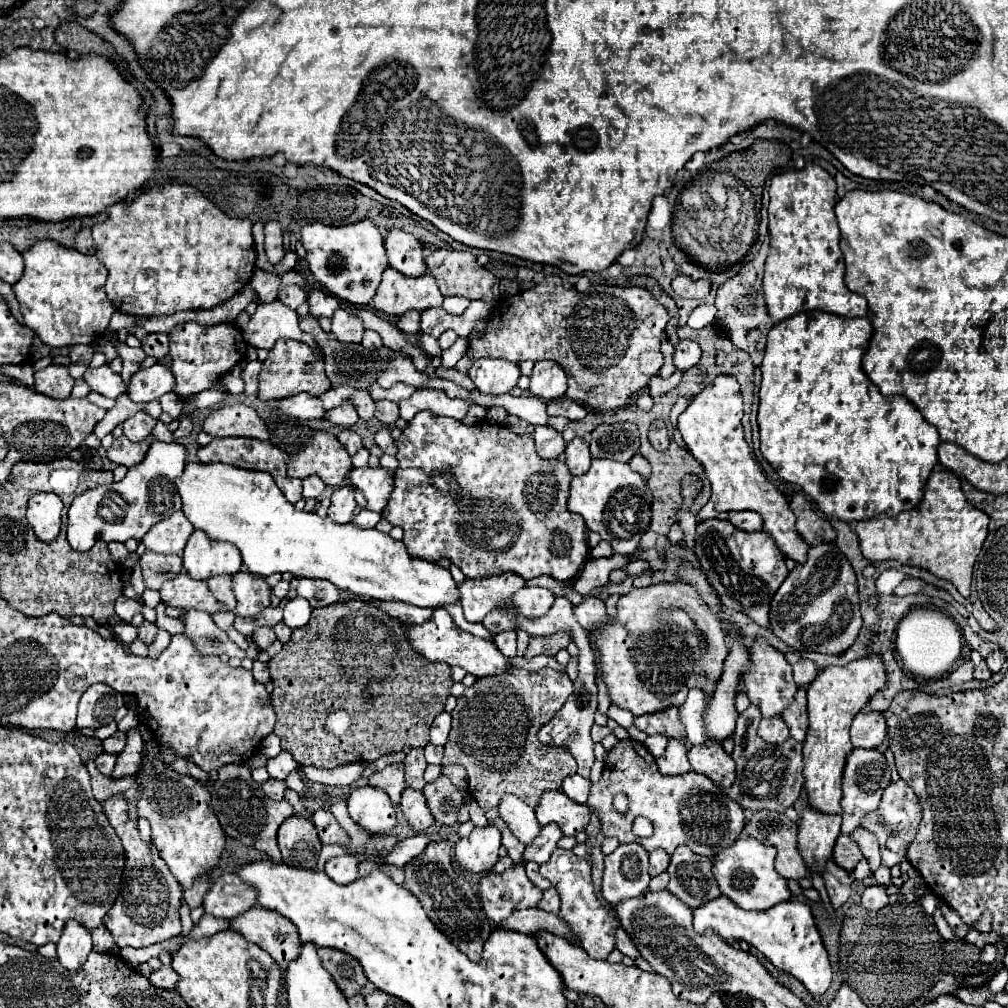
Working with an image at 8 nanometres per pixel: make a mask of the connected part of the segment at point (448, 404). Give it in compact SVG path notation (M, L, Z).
M425 388L417 390L409 400L399 402L399 408L401 408L401 418L407 422L421 410L431 412L433 416L451 416L455 420L463 420L469 410L469 402L461 398L449 398L443 390Z

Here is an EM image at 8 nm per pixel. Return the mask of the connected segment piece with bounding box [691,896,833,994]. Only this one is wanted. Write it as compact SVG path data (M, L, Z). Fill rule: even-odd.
M719 896L707 902L707 906L699 906L691 912L693 912L693 926L697 934L705 934L707 930L711 930L717 932L723 940L729 938L745 940L747 944L755 946L761 954L765 954L765 958L773 966L777 966L783 972L789 972L799 982L803 982L809 992L823 994L829 988L831 974L833 974L829 964L829 954L823 946L811 908L805 902L787 900L769 910L751 912L735 906L727 896Z

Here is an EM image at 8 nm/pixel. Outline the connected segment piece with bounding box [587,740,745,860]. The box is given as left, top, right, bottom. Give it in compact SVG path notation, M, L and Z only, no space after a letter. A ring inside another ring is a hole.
M619 740L613 750L607 752L603 776L597 784L591 786L591 796L587 806L599 814L601 832L605 836L615 836L621 844L627 842L641 842L641 846L651 852L663 848L667 854L681 844L689 846L695 854L715 858L719 850L731 846L743 832L745 814L743 808L727 798L707 776L697 772L687 772L683 776L663 776L657 766L655 758L649 750L635 740ZM617 794L625 794L629 800L629 808L625 814L619 814L613 808L613 798ZM635 816L645 816L653 824L651 838L635 838L631 832L631 824Z

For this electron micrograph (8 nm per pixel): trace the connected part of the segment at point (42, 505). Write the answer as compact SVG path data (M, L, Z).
M39 492L31 496L27 506L27 520L39 540L53 542L59 536L61 510L63 510L63 502L57 494Z

